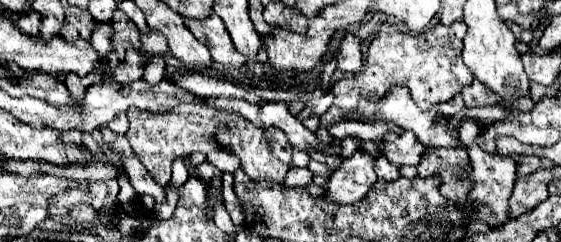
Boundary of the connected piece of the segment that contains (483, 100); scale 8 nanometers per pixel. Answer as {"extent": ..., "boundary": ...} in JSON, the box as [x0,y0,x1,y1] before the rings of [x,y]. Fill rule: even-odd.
{"extent":[462,80,500,108],"boundary":[[[474,80],[470,86],[466,86],[462,90],[462,98],[466,102],[468,108],[476,108],[476,106],[488,106],[488,104],[496,104],[500,102],[500,98],[490,92],[480,80]]]}

